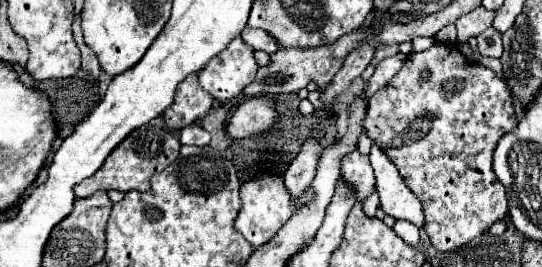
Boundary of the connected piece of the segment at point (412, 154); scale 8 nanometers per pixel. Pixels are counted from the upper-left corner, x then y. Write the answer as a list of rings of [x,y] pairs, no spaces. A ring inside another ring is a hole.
[[[435,43],[427,51],[411,53],[389,85],[371,97],[365,127],[369,137],[383,145],[407,187],[421,201],[425,213],[423,229],[437,251],[459,249],[507,213],[507,195],[491,169],[491,157],[499,139],[517,127],[513,99],[495,71],[467,61],[453,43]],[[425,71],[429,73],[427,79],[421,77]]]

